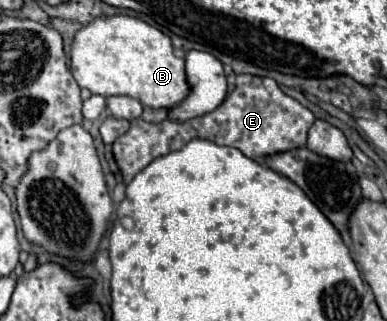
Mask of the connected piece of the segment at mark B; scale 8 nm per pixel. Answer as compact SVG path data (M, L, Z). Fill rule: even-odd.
M133 16L95 18L83 26L73 40L71 72L77 84L93 94L125 94L155 110L169 110L183 102L191 92L185 74L185 60L173 54L171 38Z

